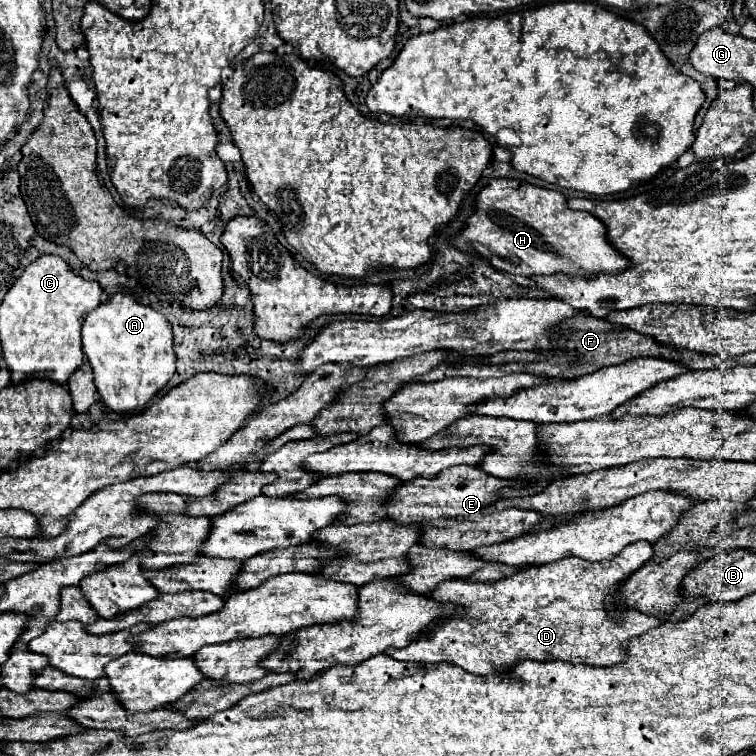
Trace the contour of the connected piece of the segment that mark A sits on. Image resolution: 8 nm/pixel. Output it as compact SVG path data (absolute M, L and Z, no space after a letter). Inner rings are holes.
M116 293L86 315L82 325L82 347L94 371L100 399L116 413L146 407L176 373L170 323L152 307L146 307L124 293Z

